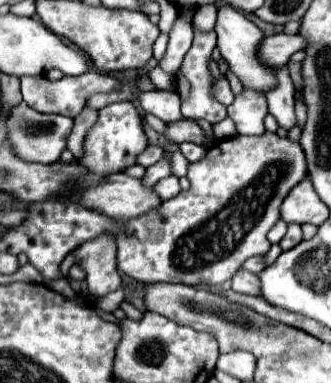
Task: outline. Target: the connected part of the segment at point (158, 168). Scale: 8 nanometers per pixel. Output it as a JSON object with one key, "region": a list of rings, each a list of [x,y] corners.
{"region":[[[166,151],[166,153],[164,153],[164,159],[160,159],[158,163],[154,163],[154,165],[150,165],[150,167],[146,169],[144,183],[152,183],[152,187],[154,187],[156,181],[160,181],[160,179],[164,179],[164,177],[168,177],[168,175],[172,175],[172,165],[170,165],[170,155],[168,155],[168,151]]]}

